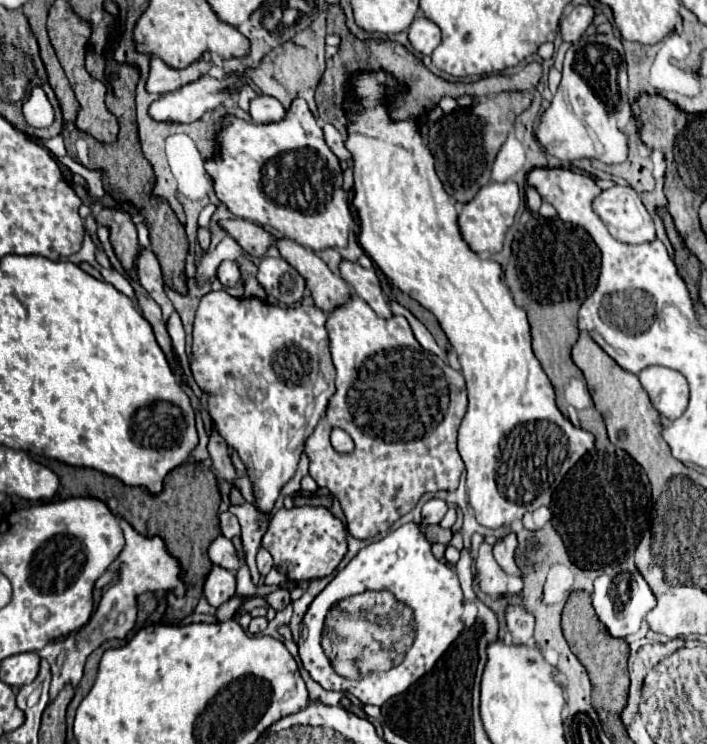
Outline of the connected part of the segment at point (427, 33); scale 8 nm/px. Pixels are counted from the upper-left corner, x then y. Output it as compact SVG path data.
M418 13L408 29L408 39L416 51L422 55L432 55L432 51L440 45L440 29L422 13Z

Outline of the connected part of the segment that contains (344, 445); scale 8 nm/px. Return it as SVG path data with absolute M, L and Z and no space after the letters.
M332 431L330 441L336 451L350 451L350 447L354 447L354 443L352 443L350 435L346 435L346 431Z

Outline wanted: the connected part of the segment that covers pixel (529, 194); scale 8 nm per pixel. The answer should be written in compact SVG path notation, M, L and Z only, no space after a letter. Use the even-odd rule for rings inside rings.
M526 187L526 205L528 205L528 209L530 209L534 215L538 213L540 203L542 203L540 195L538 195L538 193L536 193L532 187Z

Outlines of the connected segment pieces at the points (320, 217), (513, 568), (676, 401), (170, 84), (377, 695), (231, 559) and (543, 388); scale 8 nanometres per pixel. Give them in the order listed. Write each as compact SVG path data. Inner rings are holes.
M296 99L294 101L294 107L290 107L286 111L286 119L282 119L282 123L270 123L270 125L258 125L258 123L246 123L242 119L236 119L236 117L226 117L224 119L224 127L222 131L218 133L218 141L220 141L220 155L218 157L212 157L204 163L206 171L210 173L212 181L214 181L214 191L218 195L218 199L236 215L236 217L242 217L242 219L248 219L248 221L254 221L254 223L260 223L264 227L270 227L274 229L276 233L280 233L282 237L288 237L296 243L300 243L302 247L306 249L312 249L312 251L324 251L324 249L334 249L334 247L346 247L348 245L348 233L350 233L350 227L354 223L354 217L352 217L352 211L350 211L350 203L348 203L348 195L346 191L342 189L342 169L340 169L340 161L338 157L330 151L330 147L324 143L324 133L322 133L322 127L318 125L318 121L314 119L314 115L310 113L308 105L304 99Z
M508 533L504 539L500 539L498 545L494 545L494 557L498 561L498 565L512 577L522 577L522 571L520 567L516 565L516 559L514 559L514 553L516 553L516 547L518 547L518 541L516 541L516 533Z
M652 365L646 367L638 377L654 409L662 417L674 421L686 411L690 391L688 391L688 381L682 373L668 367Z
M152 57L150 59L150 73L146 79L146 91L166 95L170 91L176 91L178 87L184 87L186 83L202 77L208 71L208 65L204 61L194 63L194 67L186 67L186 71L170 71L162 59Z
M406 523L398 527L396 531L388 533L386 537L362 547L356 557L336 573L336 577L326 585L326 589L312 601L308 613L302 619L300 625L300 659L304 669L310 673L314 681L318 681L324 689L330 691L344 691L358 697L362 703L370 705L384 705L390 697L406 691L414 681L418 681L418 675L428 673L434 663L440 659L440 655L450 647L450 643L460 635L464 623L462 623L462 611L464 611L464 595L458 583L458 575L452 567L446 563L440 563L432 551L426 535L420 531L418 523ZM366 589L382 591L388 589L396 595L398 601L404 601L414 609L416 619L416 639L414 645L408 649L404 661L388 671L376 671L374 675L368 675L366 679L342 679L340 675L334 675L334 667L326 663L326 655L322 655L322 631L324 631L324 619L326 613L334 603L340 599L358 595Z
M218 535L218 537L212 541L212 545L210 545L210 549L208 549L208 557L210 557L210 561L212 561L214 565L224 567L224 569L228 569L228 571L232 571L232 573L236 573L238 567L240 567L238 551L236 551L236 547L232 545L232 541L230 541L228 537L224 537L224 535Z
M382 71L374 73L374 75L358 75L356 77L356 85L354 91L350 95L350 105L346 105L346 111L350 113L350 125L348 125L348 141L346 147L352 153L354 159L354 207L358 211L360 217L360 245L362 249L370 255L370 259L384 271L384 275L388 279L392 279L392 283L408 293L412 299L416 299L422 307L430 309L440 327L444 329L444 333L450 339L450 345L454 347L454 351L458 353L458 361L462 365L462 373L466 377L466 389L468 389L468 411L464 415L464 421L458 430L458 452L462 455L462 461L466 465L466 489L468 489L468 503L474 509L474 515L478 519L480 525L490 527L490 529L498 529L498 527L510 527L512 523L520 521L524 517L524 513L528 511L536 511L542 505L548 505L552 499L552 491L558 487L558 467L574 467L576 461L594 447L594 435L590 435L584 429L574 427L556 407L556 395L554 395L554 387L548 381L546 373L542 371L538 359L532 353L532 337L530 337L530 325L528 325L528 317L526 311L522 307L518 307L512 299L510 289L506 287L506 283L502 281L502 267L498 261L494 259L482 259L478 253L474 253L468 243L462 237L462 231L458 227L458 211L456 211L456 203L454 199L450 199L450 195L446 195L436 171L434 171L434 159L430 155L430 151L424 147L422 143L422 135L418 133L418 125L414 121L392 121L388 117L388 107L386 107L386 87L390 87L394 81L388 75L382 75Z

